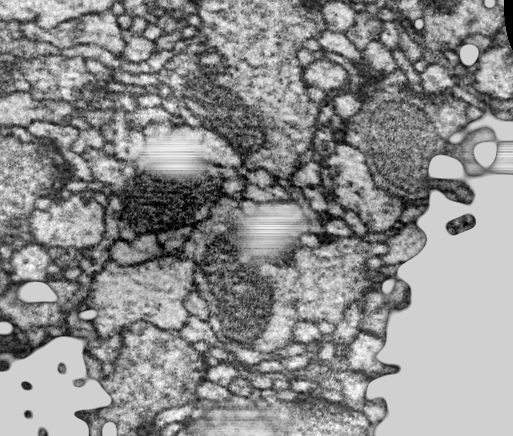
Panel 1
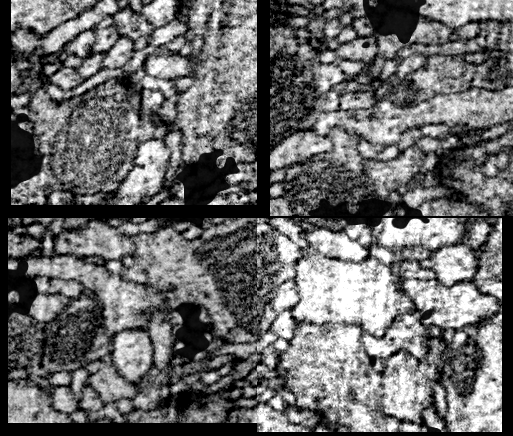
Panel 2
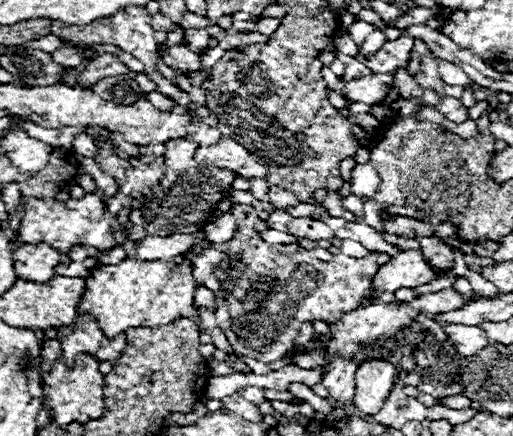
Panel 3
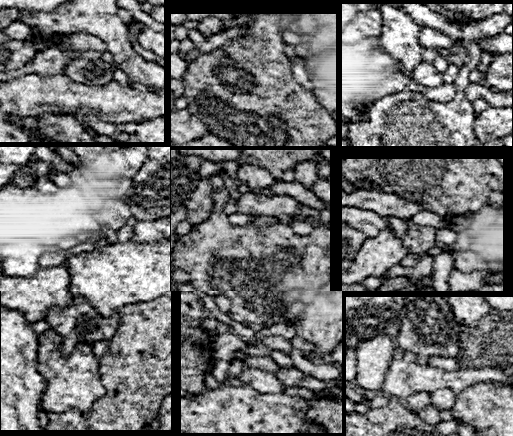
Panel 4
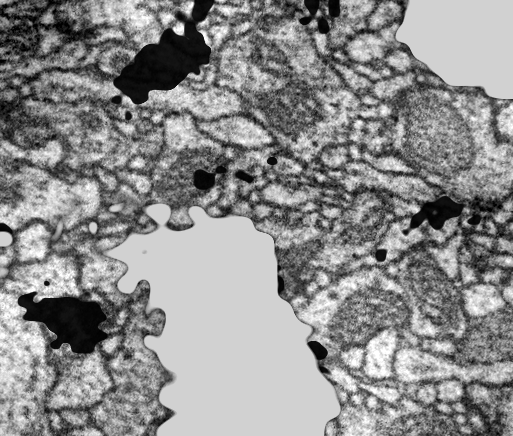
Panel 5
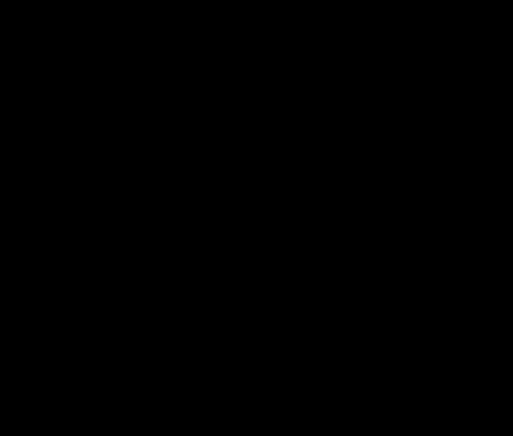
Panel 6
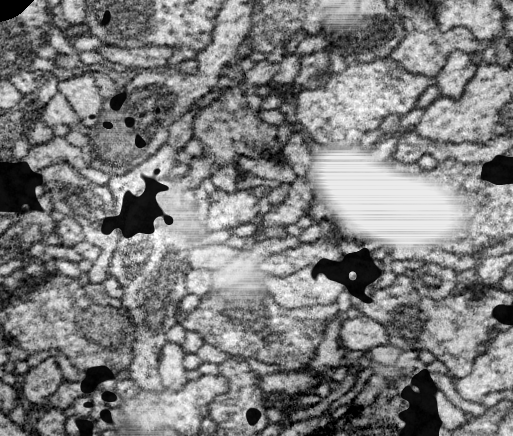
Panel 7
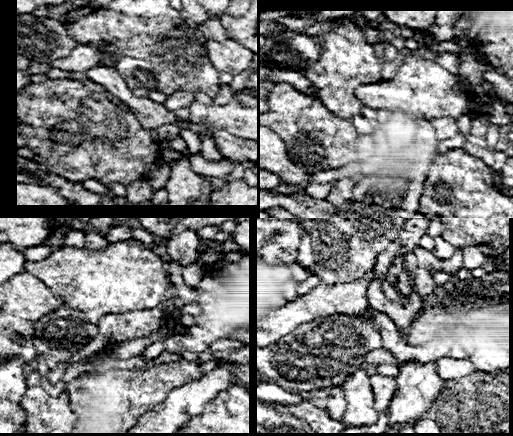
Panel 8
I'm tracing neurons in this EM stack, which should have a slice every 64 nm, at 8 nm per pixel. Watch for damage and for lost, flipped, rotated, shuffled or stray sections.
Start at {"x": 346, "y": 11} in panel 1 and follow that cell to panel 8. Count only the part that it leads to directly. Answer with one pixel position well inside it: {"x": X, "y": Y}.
{"x": 346, "y": 60}

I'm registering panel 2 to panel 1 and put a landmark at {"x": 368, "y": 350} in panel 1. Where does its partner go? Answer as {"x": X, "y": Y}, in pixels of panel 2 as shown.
{"x": 132, "y": 344}

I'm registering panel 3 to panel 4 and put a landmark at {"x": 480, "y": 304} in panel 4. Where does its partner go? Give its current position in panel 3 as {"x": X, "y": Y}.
{"x": 482, "y": 339}

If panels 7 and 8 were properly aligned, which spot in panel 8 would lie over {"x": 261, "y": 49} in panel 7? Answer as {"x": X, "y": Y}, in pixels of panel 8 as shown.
{"x": 175, "y": 366}

